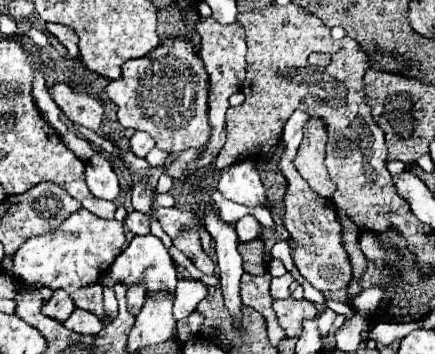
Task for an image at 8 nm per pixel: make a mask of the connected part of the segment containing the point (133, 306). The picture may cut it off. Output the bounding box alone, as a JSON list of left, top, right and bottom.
[126,284,145,316]

